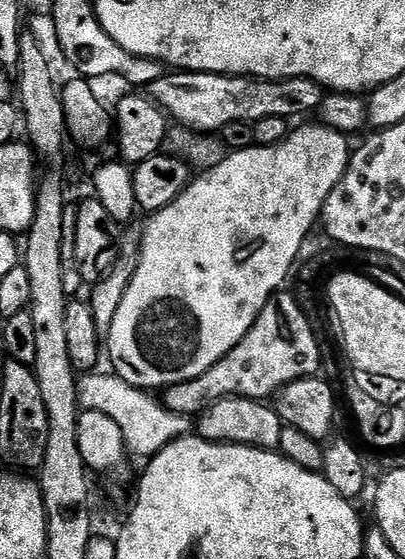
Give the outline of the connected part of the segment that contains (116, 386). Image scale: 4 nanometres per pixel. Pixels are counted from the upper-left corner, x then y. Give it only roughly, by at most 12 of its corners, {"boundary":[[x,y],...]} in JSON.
{"boundary":[[112,372],[78,381],[82,411],[115,420],[126,451],[154,458],[192,417]]}

